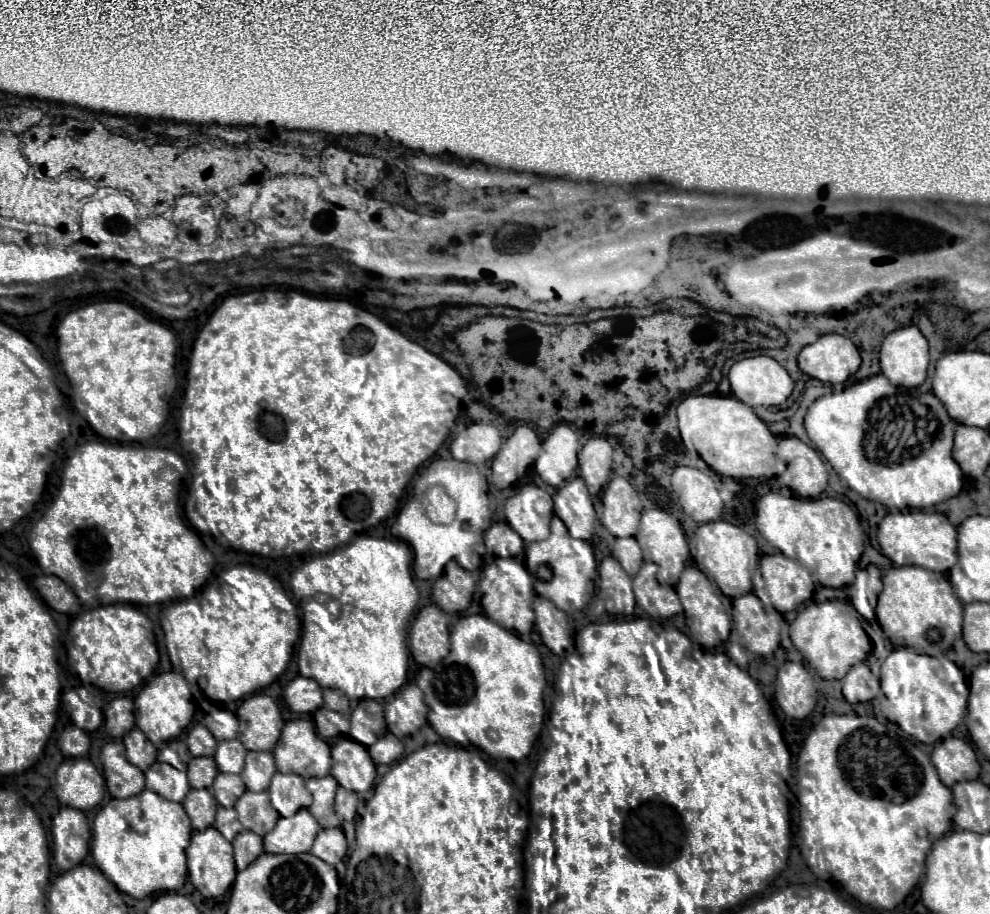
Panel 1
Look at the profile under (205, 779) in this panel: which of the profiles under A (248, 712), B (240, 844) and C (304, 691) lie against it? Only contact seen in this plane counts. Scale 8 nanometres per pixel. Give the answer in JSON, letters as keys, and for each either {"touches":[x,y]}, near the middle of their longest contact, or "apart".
{"A":"apart","B":"apart","C":"apart"}

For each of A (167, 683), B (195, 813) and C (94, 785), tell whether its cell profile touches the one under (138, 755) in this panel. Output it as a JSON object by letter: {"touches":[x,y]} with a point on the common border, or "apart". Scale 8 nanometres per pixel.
{"A":{"touches":[146,736]},"B":"apart","C":"apart"}

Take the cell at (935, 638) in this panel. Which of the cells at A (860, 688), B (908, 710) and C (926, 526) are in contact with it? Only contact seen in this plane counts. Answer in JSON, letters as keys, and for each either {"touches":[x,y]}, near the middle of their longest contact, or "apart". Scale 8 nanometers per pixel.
{"A":"apart","B":{"touches":[930,655]},"C":{"touches":[922,567]}}

